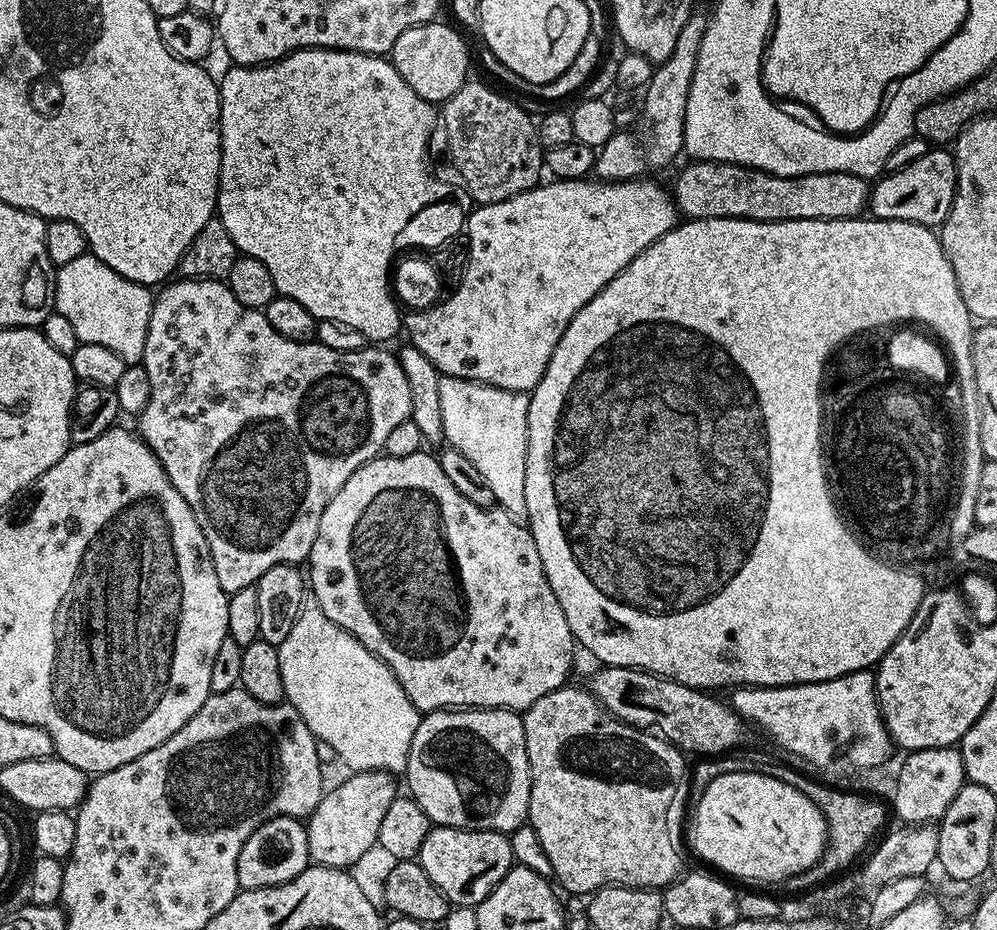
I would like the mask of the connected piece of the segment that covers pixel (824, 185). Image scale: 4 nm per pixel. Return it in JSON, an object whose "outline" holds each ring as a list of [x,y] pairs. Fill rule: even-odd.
{"outline":[[[709,160],[688,162],[676,176],[676,185],[670,188],[677,209],[689,220],[706,218],[738,218],[758,222],[782,222],[783,220],[851,220],[868,208],[870,184],[863,176],[845,172],[815,172],[809,176],[775,176],[737,164],[719,164]]]}

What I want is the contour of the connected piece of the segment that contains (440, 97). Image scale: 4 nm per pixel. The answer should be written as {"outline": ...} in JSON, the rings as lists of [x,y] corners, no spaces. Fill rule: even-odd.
{"outline":[[[415,24],[394,42],[390,53],[392,65],[402,74],[406,86],[418,94],[418,98],[428,100],[433,106],[443,105],[469,79],[468,48],[464,40],[448,24]]]}

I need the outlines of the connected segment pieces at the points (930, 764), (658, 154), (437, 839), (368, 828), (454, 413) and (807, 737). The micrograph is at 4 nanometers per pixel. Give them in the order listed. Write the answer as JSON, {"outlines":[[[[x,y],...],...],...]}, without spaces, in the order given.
{"outlines":[[[[959,747],[918,750],[907,753],[903,759],[902,772],[898,774],[896,792],[890,797],[890,804],[896,807],[896,816],[905,820],[902,821],[905,825],[935,825],[966,783]]],[[[693,12],[682,28],[682,34],[678,34],[678,43],[670,58],[655,65],[650,82],[642,90],[644,109],[640,112],[640,125],[636,132],[618,130],[612,135],[612,140],[599,149],[594,169],[595,179],[605,182],[638,180],[656,174],[652,172],[666,167],[679,152],[685,151],[686,102],[690,98],[690,86],[698,66],[698,50],[702,50],[702,38],[708,35],[708,16],[702,12]]],[[[432,827],[422,842],[418,857],[426,878],[442,890],[449,905],[458,908],[475,908],[492,893],[494,886],[514,866],[508,836],[503,832],[471,832],[465,828]]],[[[357,772],[347,777],[336,789],[325,791],[306,827],[309,838],[309,858],[312,864],[331,868],[351,869],[371,848],[377,847],[378,830],[390,802],[394,802],[398,789],[387,772]]],[[[441,375],[438,382],[438,395],[442,401],[442,426],[444,440],[451,447],[461,451],[486,478],[496,504],[517,518],[527,517],[526,510],[526,450],[528,449],[529,393],[511,392],[496,388],[492,384],[479,384],[477,380],[463,380]]],[[[871,671],[851,672],[813,684],[777,688],[740,686],[731,696],[732,708],[745,722],[757,724],[778,747],[828,776],[867,773],[894,755],[892,739],[880,717],[876,678]]]]}

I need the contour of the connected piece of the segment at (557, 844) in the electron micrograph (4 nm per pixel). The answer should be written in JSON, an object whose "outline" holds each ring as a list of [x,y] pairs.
{"outline":[[[565,686],[538,698],[538,702],[534,702],[534,706],[530,706],[523,713],[526,754],[528,765],[532,767],[527,823],[532,824],[535,832],[538,833],[538,839],[542,841],[542,850],[550,854],[554,880],[561,889],[564,887],[568,892],[591,894],[597,888],[610,884],[621,884],[623,888],[663,890],[675,882],[686,868],[684,865],[684,848],[686,852],[686,808],[684,812],[684,803],[688,800],[688,792],[690,793],[690,764],[687,764],[683,752],[677,754],[676,760],[660,760],[660,752],[652,752],[652,748],[644,748],[644,744],[640,744],[640,736],[636,736],[638,732],[636,728],[632,731],[632,740],[628,740],[628,736],[616,736],[616,740],[612,740],[612,732],[580,732],[580,736],[568,736],[568,728],[576,728],[576,716],[596,716],[596,712],[592,712],[592,703],[596,701],[596,697],[591,691],[584,689],[583,692],[580,688],[572,687]]]}

